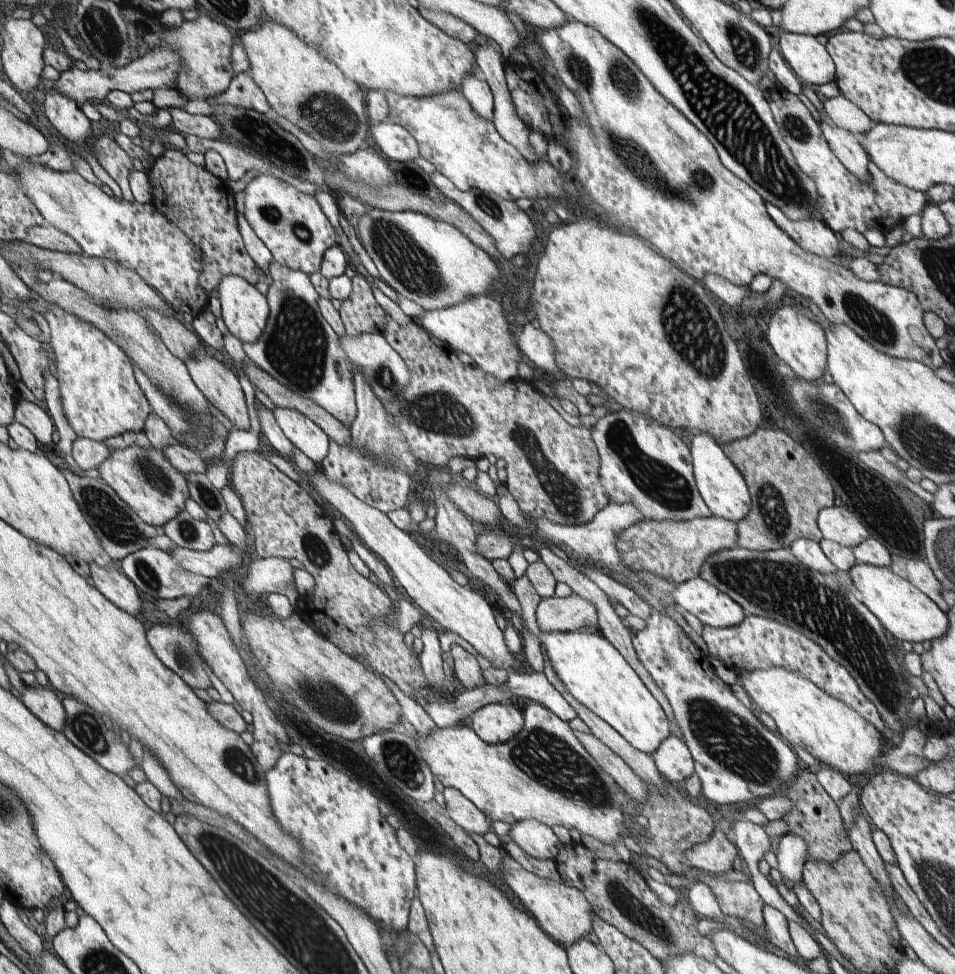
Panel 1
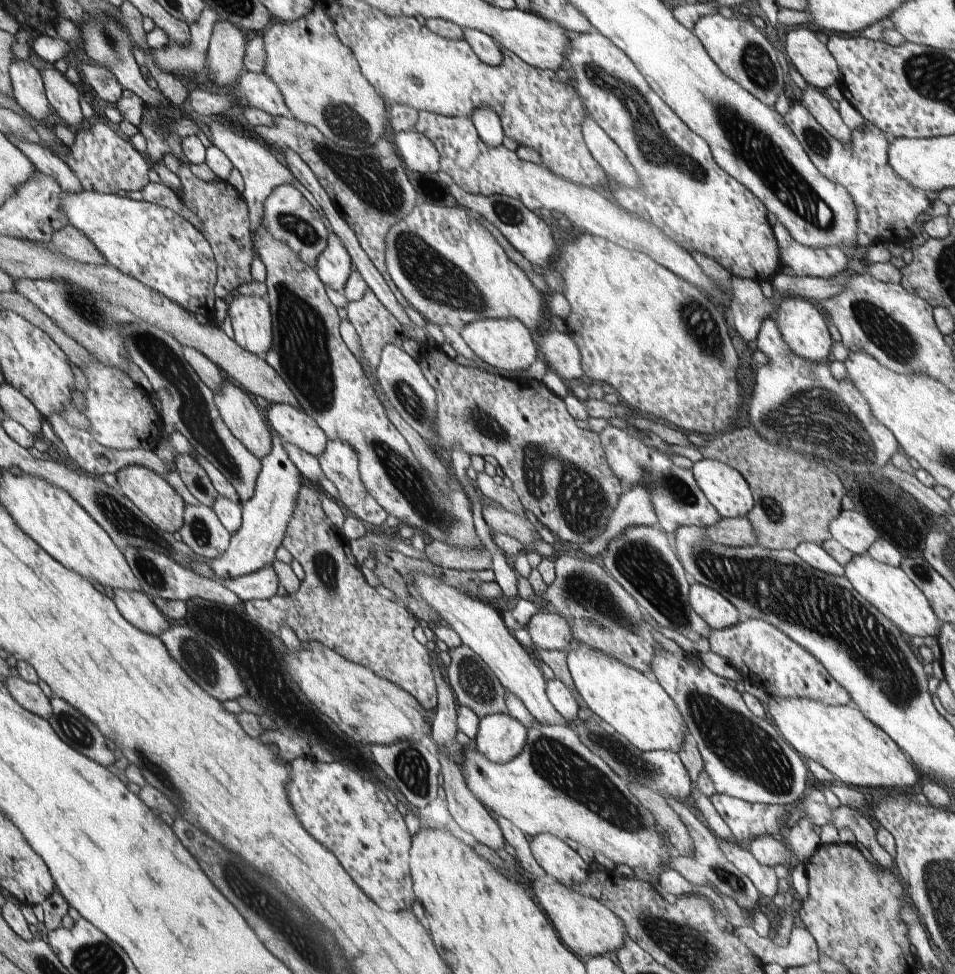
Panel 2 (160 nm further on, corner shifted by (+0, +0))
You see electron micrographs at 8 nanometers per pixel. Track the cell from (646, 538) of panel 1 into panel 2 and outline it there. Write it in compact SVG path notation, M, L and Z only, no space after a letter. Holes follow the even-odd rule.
M726 517L716 525L705 528L711 541L729 547L753 547L757 534L751 520L746 517Z

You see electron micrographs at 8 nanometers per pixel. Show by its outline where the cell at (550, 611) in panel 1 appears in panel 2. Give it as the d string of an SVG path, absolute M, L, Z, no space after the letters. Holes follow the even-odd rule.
M536 613L525 626L533 648L561 651L574 645L569 622L556 613Z

